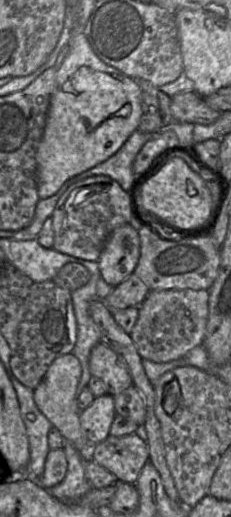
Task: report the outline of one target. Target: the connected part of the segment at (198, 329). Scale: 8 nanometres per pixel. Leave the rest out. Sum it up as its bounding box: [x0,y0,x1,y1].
[129,290,209,363]

